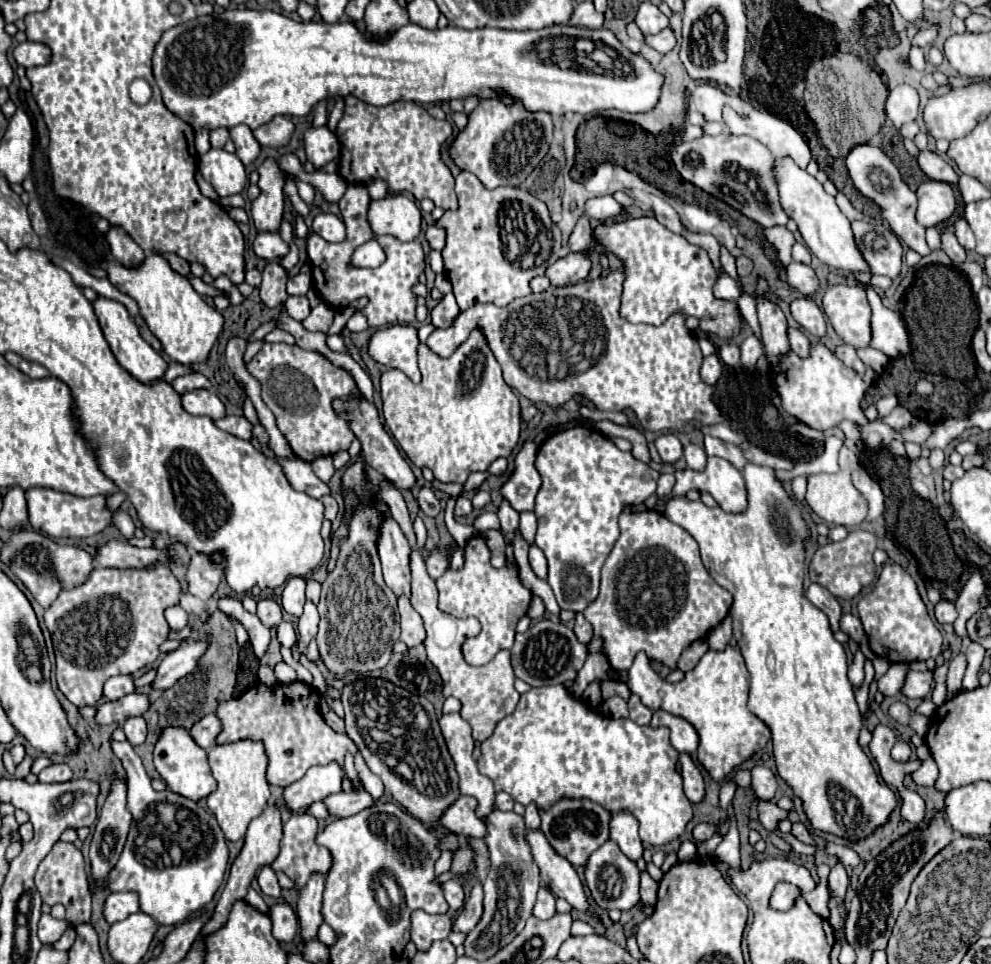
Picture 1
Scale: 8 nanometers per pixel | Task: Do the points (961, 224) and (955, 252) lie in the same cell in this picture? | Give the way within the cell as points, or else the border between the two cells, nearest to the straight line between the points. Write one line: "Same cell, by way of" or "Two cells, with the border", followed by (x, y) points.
Two cells, with the border (952, 229), (959, 244), (969, 253)

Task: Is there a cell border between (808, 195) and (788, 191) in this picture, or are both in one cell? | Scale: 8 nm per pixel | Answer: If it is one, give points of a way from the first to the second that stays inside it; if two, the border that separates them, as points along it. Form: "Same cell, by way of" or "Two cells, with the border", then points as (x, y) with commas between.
Same cell, by way of (798, 194)

